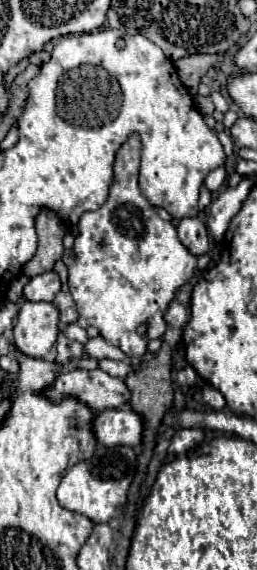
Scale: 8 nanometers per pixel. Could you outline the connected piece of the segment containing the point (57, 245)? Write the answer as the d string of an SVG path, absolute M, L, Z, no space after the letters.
M42 209L36 217L36 233L38 233L38 251L36 255L24 265L24 275L36 277L46 271L52 271L54 263L62 257L64 245L64 223L58 215L50 209Z

